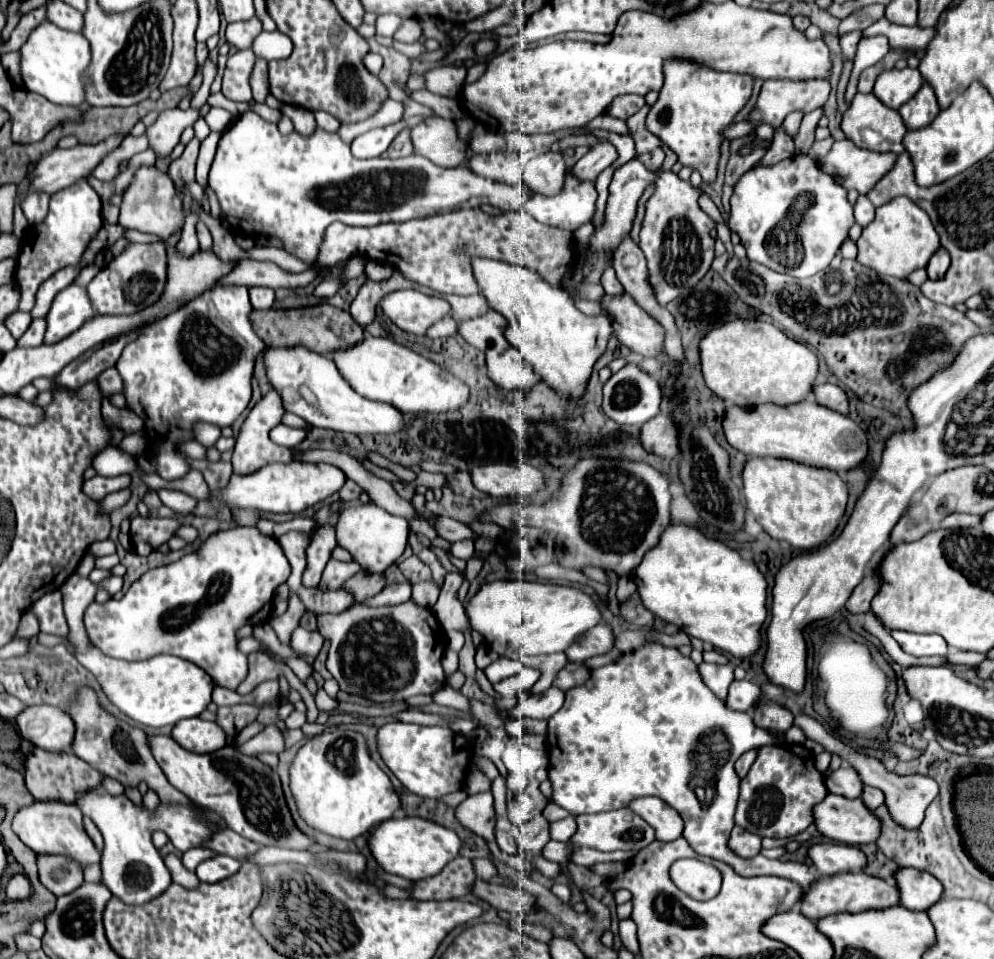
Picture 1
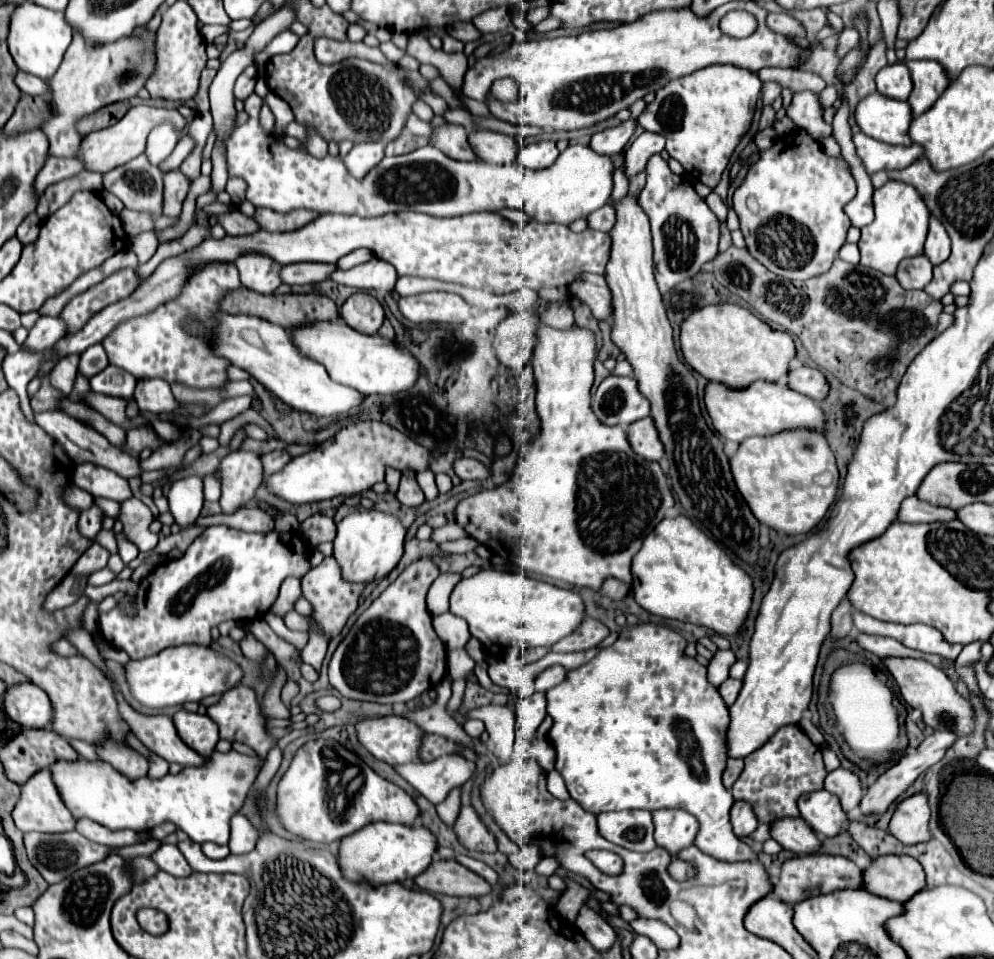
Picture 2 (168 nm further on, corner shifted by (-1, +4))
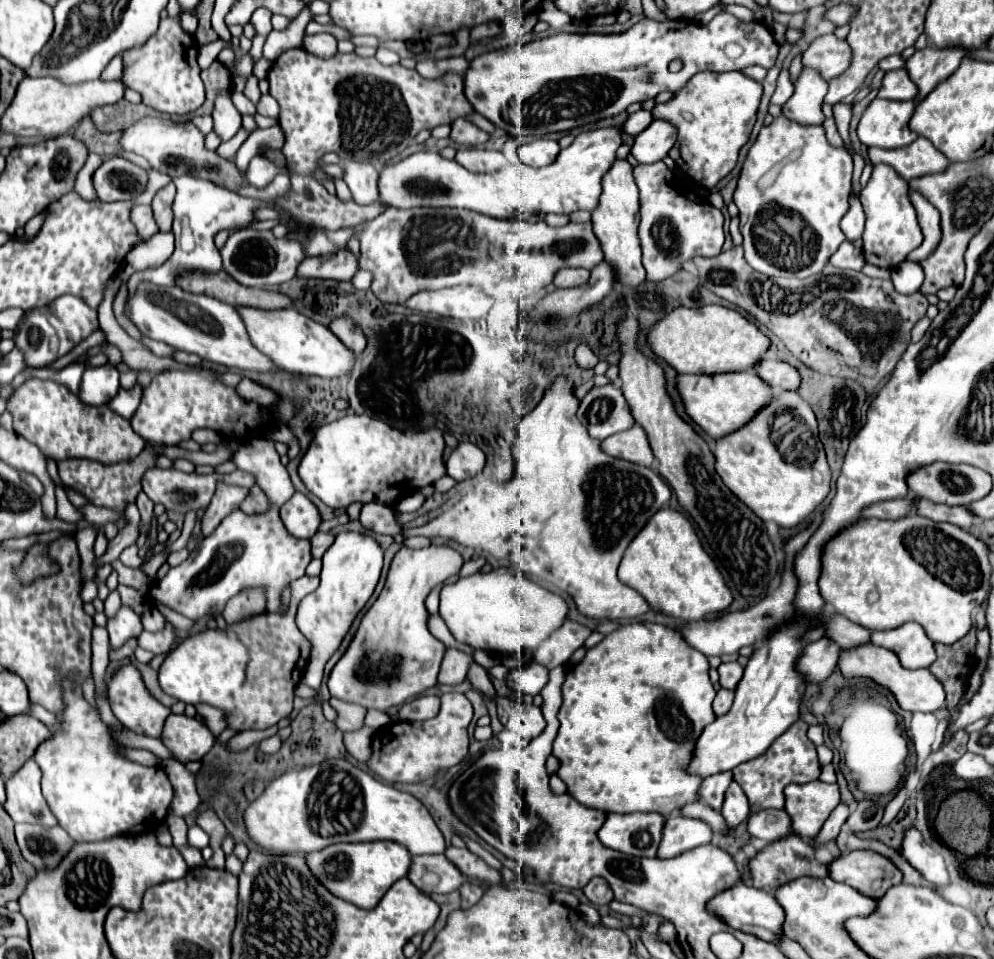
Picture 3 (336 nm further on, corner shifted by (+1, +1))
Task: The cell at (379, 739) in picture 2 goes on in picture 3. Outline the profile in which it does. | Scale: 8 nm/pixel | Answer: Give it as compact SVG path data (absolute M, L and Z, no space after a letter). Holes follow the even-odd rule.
M330 698L330 704L338 710L338 718L336 718L336 726L342 732L354 732L360 730L364 726L364 716L366 710L358 704L350 704L350 702L340 702L336 698Z

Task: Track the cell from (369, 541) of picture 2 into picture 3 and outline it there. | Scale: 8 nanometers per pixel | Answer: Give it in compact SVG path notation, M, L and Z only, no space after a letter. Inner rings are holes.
M340 532L334 544L322 556L322 574L320 586L314 594L308 594L298 608L296 624L300 632L312 642L312 656L304 670L302 684L310 688L318 688L324 674L324 664L340 646L342 638L346 636L350 622L354 622L356 614L366 606L370 600L384 566L384 548L368 534L360 532Z

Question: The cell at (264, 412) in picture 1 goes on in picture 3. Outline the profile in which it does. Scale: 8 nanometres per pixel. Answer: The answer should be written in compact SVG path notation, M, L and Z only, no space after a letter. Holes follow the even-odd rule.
M218 482L214 498L208 504L208 508L204 512L204 518L202 518L202 534L204 536L212 534L216 530L216 526L244 502L246 496L248 496L248 488Z

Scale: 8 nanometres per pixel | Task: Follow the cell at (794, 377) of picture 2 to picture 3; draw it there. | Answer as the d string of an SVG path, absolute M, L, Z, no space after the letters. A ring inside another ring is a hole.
M764 358L756 366L756 372L774 390L796 390L798 392L800 382L802 382L800 372L794 366L790 366L786 362L776 362L776 360L770 360L770 358Z

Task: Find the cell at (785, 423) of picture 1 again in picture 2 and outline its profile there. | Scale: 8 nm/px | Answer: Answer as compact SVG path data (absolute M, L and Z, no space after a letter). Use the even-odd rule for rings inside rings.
M708 381L704 389L704 403L706 411L712 419L714 429L730 441L740 443L746 437L762 437L774 435L782 429L790 427L810 427L824 431L824 413L822 409L806 395L792 391L786 383L766 383L754 381L744 389L732 389L716 381Z

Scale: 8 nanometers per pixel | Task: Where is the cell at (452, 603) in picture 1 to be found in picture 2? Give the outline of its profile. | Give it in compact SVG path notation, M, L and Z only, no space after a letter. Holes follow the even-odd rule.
M442 613L442 615L434 617L434 631L442 639L442 643L446 645L448 651L462 649L470 639L468 623L452 613Z

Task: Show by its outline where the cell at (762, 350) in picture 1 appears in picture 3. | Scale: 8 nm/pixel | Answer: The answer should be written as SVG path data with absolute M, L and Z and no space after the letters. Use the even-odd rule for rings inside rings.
M726 306L678 308L666 314L650 332L652 350L680 374L726 374L756 370L760 358L770 350L770 338L764 336L738 310Z

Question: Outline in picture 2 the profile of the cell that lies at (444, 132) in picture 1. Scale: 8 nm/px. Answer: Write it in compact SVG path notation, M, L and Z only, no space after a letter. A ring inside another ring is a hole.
M446 123L446 125L436 127L430 143L434 147L438 147L450 159L456 159L456 161L478 161L476 153L472 151L472 147L468 143L466 129L462 125Z

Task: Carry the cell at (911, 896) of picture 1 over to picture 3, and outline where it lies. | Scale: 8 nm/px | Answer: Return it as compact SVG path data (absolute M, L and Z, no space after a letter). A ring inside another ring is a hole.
M856 850L830 862L830 878L852 886L864 896L882 898L892 886L902 882L900 870L882 854Z

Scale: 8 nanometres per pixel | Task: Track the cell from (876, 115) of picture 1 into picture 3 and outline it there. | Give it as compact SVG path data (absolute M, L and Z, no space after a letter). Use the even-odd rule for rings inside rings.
M874 98L868 108L864 110L860 124L858 124L858 138L864 146L878 146L878 148L902 148L908 146L910 142L914 142L918 138L918 134L914 134L908 128L908 120L914 114L914 101L891 101L880 100Z

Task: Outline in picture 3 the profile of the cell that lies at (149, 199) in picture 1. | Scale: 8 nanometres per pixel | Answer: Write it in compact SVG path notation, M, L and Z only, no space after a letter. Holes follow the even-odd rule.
M112 158L94 172L94 188L100 202L130 202L148 184L148 172L128 160Z

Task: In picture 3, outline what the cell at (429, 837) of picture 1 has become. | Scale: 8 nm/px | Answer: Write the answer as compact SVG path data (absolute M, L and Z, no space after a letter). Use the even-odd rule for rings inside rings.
M390 840L356 842L356 844L332 844L324 850L306 856L314 876L338 898L348 900L360 908L374 908L386 890L410 870L412 854L406 846Z

